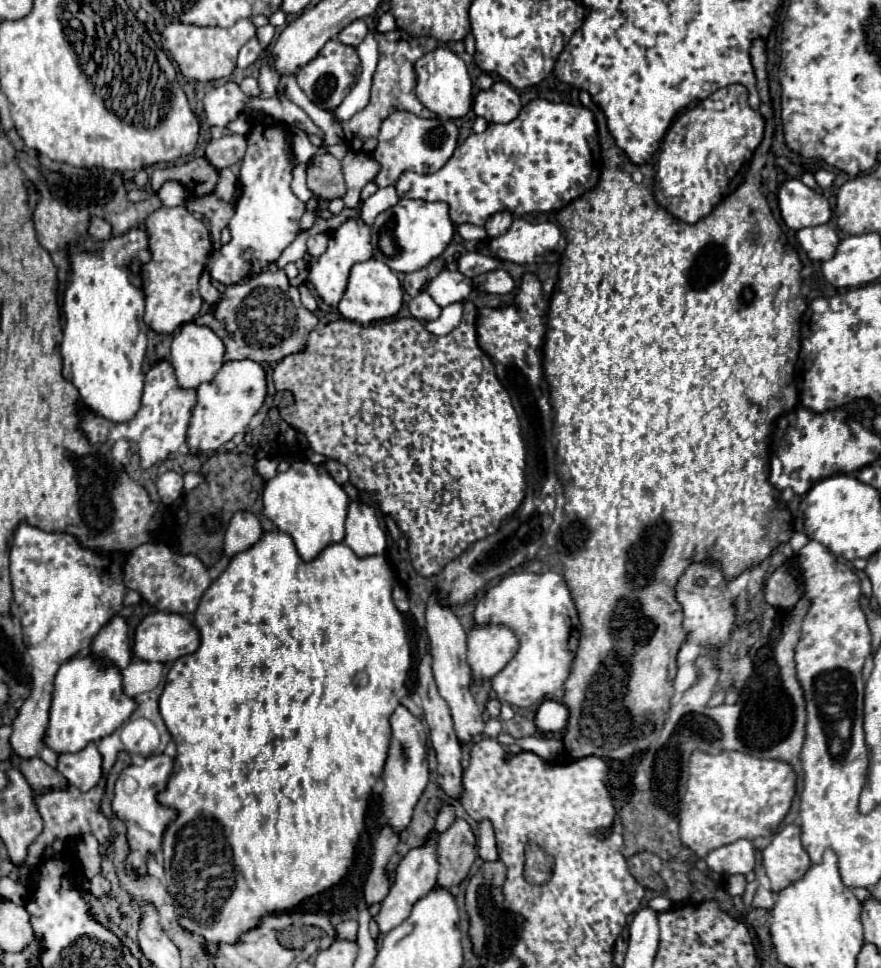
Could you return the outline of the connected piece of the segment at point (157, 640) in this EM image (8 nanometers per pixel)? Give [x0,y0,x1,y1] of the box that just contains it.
[135,612,199,662]

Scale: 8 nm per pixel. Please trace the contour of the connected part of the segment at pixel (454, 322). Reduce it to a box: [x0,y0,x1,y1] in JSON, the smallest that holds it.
[427,302,463,334]

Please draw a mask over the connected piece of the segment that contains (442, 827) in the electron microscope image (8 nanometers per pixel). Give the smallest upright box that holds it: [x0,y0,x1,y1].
[431,804,455,834]

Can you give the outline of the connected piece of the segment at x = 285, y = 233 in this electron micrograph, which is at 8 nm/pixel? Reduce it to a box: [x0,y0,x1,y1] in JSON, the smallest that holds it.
[207,118,305,286]

